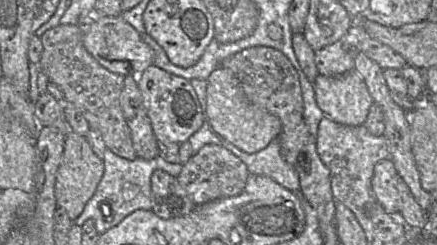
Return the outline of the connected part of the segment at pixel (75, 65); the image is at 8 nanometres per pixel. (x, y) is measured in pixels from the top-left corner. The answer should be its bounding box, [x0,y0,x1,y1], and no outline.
[40,24,138,160]

